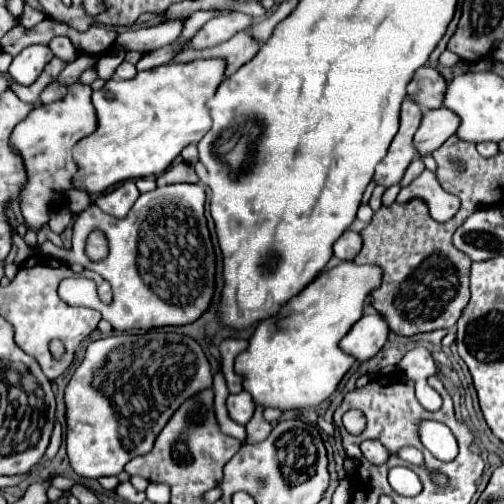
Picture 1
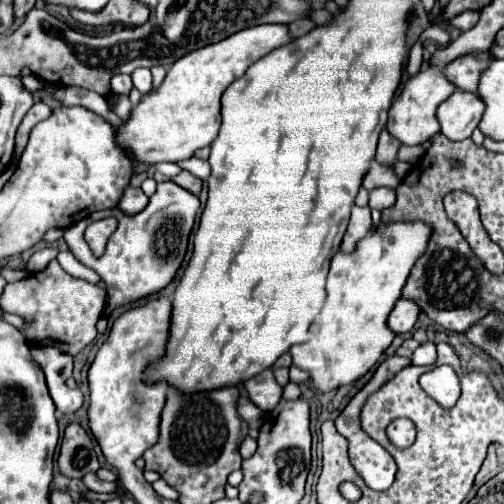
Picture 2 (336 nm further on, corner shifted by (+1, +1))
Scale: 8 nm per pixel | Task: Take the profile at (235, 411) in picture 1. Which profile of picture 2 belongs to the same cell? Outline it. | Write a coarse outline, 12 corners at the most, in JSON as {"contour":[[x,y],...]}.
{"contour":[[267,369],[245,381],[251,403],[271,411],[281,387]]}

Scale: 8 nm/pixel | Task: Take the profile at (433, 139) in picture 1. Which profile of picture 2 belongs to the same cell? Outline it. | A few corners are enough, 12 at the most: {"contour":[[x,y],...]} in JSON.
{"contour":[[455,91],[437,107],[441,133],[470,138],[485,105],[475,93]]}

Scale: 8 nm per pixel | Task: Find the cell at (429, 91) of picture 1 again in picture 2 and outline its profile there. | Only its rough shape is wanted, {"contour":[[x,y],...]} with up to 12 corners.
{"contour":[[489,53],[453,59],[441,71],[455,89],[475,91]]}

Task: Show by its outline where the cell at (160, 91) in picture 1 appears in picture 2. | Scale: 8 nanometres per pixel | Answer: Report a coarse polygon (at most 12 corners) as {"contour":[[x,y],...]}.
{"contour":[[257,25],[177,59],[115,131],[133,173],[189,159],[219,99],[289,41]]}

